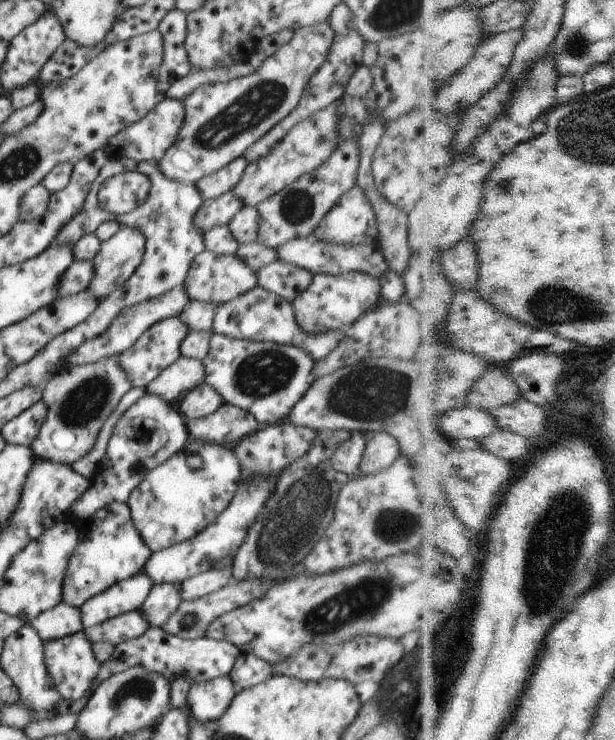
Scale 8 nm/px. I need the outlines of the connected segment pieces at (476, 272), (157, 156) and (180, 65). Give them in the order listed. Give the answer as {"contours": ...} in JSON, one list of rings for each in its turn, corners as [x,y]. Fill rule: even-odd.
{"contours":[[[[466,238],[443,254],[446,276],[450,277],[456,295],[466,290],[477,290],[480,284],[481,260],[474,240]]],[[[164,97],[164,100],[148,112],[142,120],[132,124],[122,132],[118,132],[108,140],[108,145],[102,149],[110,156],[126,157],[136,161],[159,161],[166,154],[166,150],[174,144],[178,138],[178,132],[184,124],[184,104],[178,100],[170,100]]],[[[175,7],[160,20],[157,29],[162,35],[163,56],[158,72],[157,89],[164,94],[173,82],[184,78],[192,68],[184,48],[186,15]]]]}

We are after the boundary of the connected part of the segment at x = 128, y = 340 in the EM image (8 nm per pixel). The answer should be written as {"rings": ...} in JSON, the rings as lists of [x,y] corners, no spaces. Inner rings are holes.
{"rings":[[[184,288],[169,290],[162,296],[156,298],[150,298],[146,302],[136,304],[132,308],[126,308],[122,310],[110,324],[110,328],[106,328],[106,332],[102,332],[100,336],[96,336],[94,340],[88,340],[84,344],[80,345],[80,348],[76,348],[72,354],[70,354],[68,360],[64,360],[65,368],[71,365],[85,365],[94,364],[100,362],[100,360],[111,360],[118,358],[119,354],[126,352],[144,332],[146,332],[153,324],[170,317],[179,317],[182,310],[189,302],[188,294]]]}

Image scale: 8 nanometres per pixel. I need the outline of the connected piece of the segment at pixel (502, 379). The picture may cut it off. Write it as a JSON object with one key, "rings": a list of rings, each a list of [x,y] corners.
{"rings":[[[490,366],[470,390],[468,407],[490,412],[520,400],[523,400],[522,390],[514,377],[502,368]]]}

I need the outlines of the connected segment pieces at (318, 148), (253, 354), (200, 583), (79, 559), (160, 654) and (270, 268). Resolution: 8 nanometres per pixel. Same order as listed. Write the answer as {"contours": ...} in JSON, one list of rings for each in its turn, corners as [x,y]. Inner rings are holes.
{"contours":[[[[334,101],[328,108],[298,122],[266,156],[262,156],[260,160],[254,160],[254,164],[246,167],[242,178],[231,190],[234,196],[242,200],[244,207],[254,208],[263,200],[292,184],[299,176],[318,168],[335,151],[334,144],[338,142],[338,132],[336,132],[338,120],[340,120],[338,101]]],[[[212,332],[208,354],[201,361],[205,366],[205,383],[224,398],[224,403],[252,414],[260,428],[288,420],[294,405],[315,381],[310,354],[292,344],[234,340]]],[[[230,559],[230,564],[224,568],[211,568],[206,572],[201,572],[196,576],[183,580],[181,583],[182,600],[194,600],[194,598],[202,598],[208,596],[216,590],[220,590],[222,586],[226,586],[232,574],[233,563]]],[[[112,502],[110,508],[101,508],[96,516],[84,520],[80,524],[79,542],[74,548],[73,556],[68,560],[68,568],[62,580],[62,603],[80,608],[93,596],[104,592],[110,586],[122,582],[131,576],[136,576],[144,568],[151,556],[150,548],[144,544],[143,538],[136,534],[134,528],[124,528],[120,524],[132,524],[130,509],[126,503]],[[82,524],[90,524],[90,536],[86,534],[88,528]]],[[[149,628],[142,636],[122,642],[116,647],[116,653],[113,654],[106,662],[102,663],[94,682],[92,690],[78,700],[66,700],[62,698],[62,703],[58,704],[58,717],[66,716],[68,712],[79,713],[86,703],[93,690],[110,676],[124,672],[127,668],[144,668],[146,672],[164,676],[170,684],[174,678],[186,676],[189,683],[212,680],[212,678],[229,675],[236,658],[241,652],[237,646],[231,642],[214,640],[208,637],[196,638],[194,640],[185,639],[176,635],[168,634],[162,628]]],[[[282,260],[264,266],[259,270],[258,275],[258,287],[290,302],[293,302],[300,292],[306,290],[313,278],[310,270],[294,264],[286,264]]]]}

